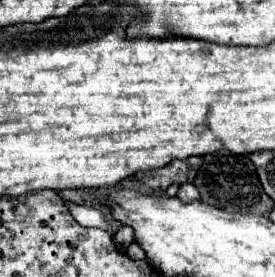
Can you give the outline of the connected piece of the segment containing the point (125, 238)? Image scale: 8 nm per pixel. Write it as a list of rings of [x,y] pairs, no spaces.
[[[123,226],[113,236],[113,241],[118,249],[125,250],[134,241],[134,232],[129,226]]]

